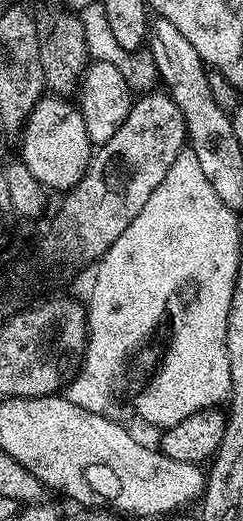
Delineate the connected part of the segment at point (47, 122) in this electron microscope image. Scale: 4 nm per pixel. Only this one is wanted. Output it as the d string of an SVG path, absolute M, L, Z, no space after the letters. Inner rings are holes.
M50 93L39 99L30 110L26 124L21 129L20 138L20 161L28 165L32 177L36 177L36 181L40 181L43 187L51 192L65 193L84 177L90 164L92 144L88 131L84 129L82 113L69 98Z

